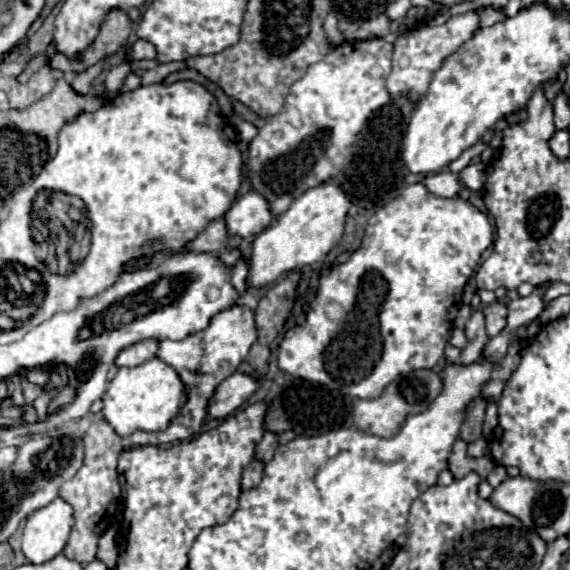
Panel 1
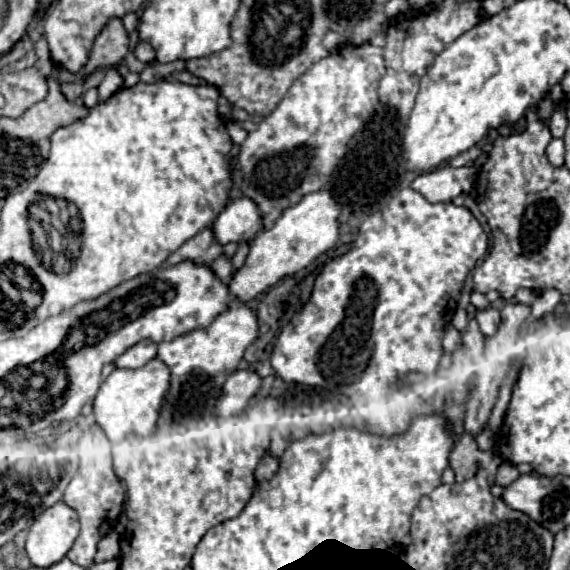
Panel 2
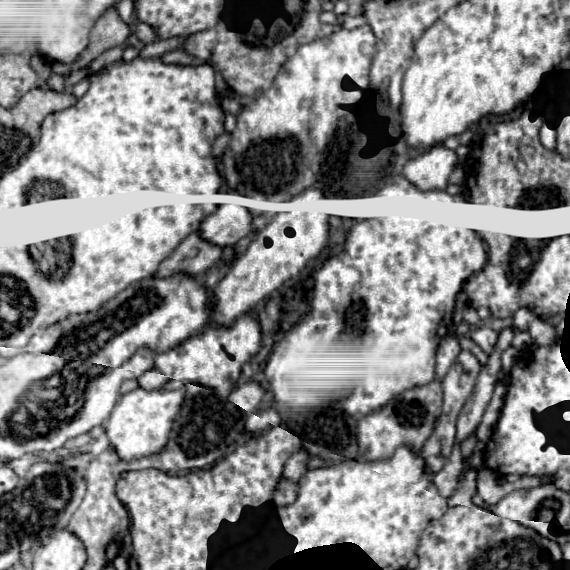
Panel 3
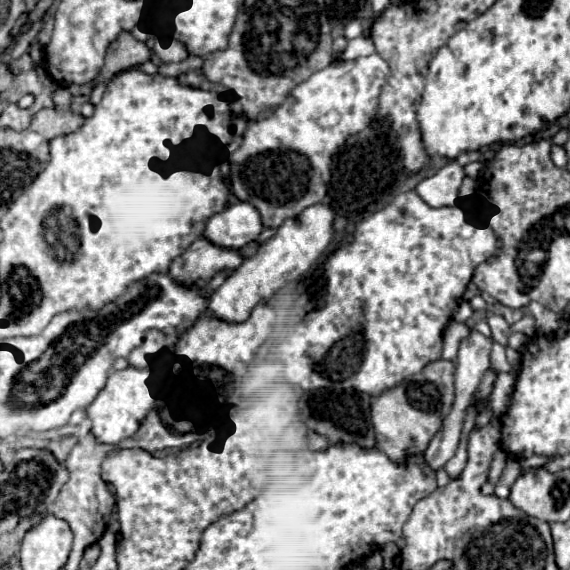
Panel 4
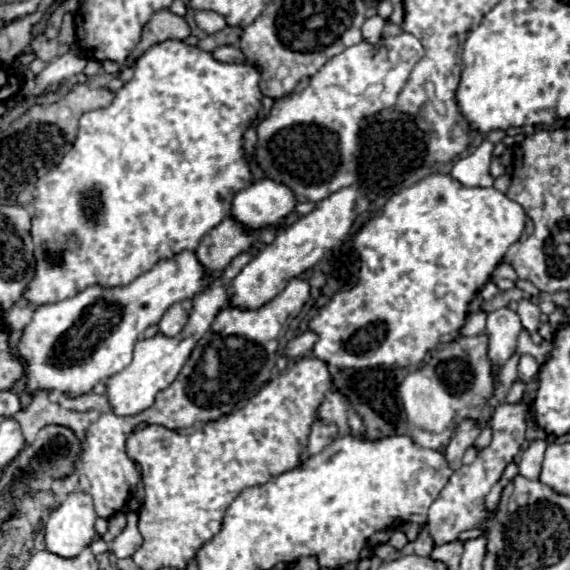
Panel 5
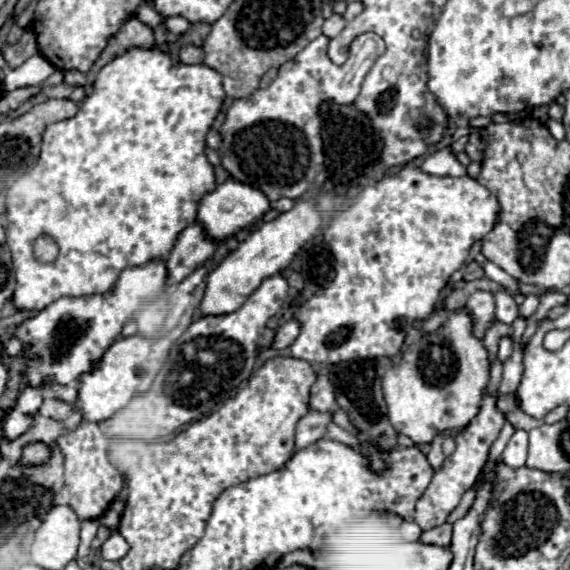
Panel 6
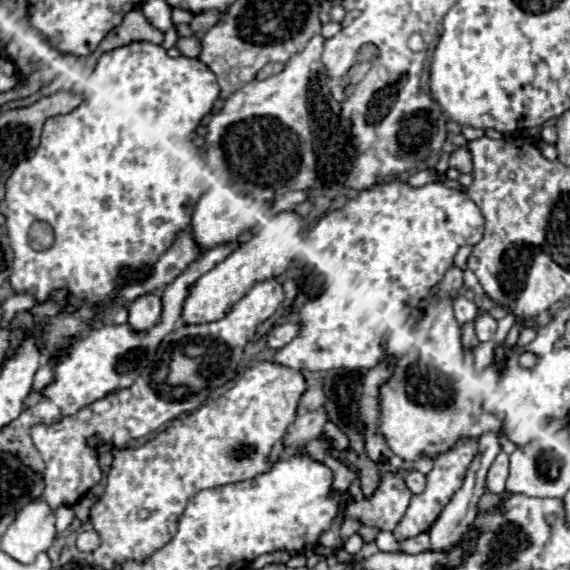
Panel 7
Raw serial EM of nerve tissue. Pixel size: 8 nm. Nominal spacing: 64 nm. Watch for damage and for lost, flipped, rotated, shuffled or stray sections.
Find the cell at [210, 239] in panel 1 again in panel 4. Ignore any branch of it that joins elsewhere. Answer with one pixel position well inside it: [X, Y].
[203, 259]

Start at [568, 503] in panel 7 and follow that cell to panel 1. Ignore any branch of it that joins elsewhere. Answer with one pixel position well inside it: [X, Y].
[550, 569]

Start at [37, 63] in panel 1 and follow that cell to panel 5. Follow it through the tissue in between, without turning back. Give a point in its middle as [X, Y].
[165, 26]

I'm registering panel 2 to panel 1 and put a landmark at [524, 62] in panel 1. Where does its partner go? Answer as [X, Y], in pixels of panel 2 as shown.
[519, 63]

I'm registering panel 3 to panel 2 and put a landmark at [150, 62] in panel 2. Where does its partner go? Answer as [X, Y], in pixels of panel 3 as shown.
[143, 42]

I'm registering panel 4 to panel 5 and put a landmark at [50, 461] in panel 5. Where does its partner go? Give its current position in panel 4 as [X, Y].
[25, 492]

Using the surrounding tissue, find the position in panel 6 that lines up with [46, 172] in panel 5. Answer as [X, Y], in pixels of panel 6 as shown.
[15, 181]

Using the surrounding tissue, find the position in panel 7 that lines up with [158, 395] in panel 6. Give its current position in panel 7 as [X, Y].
[142, 390]

